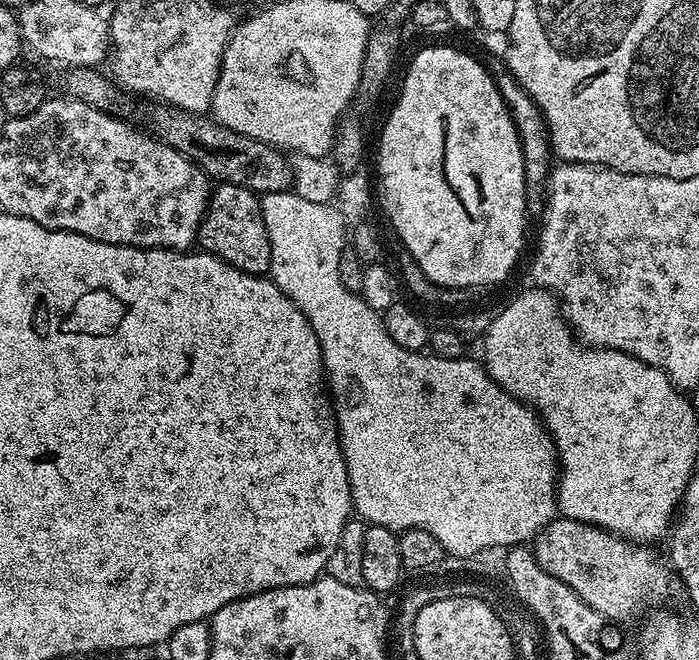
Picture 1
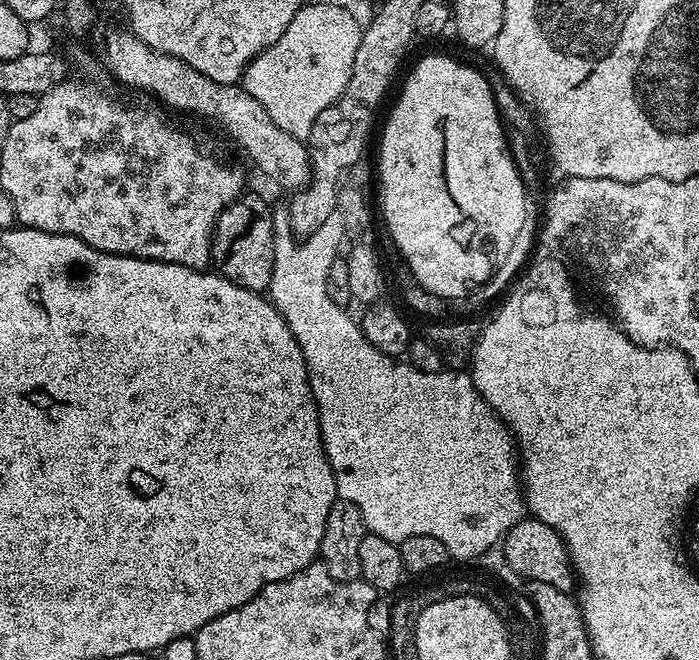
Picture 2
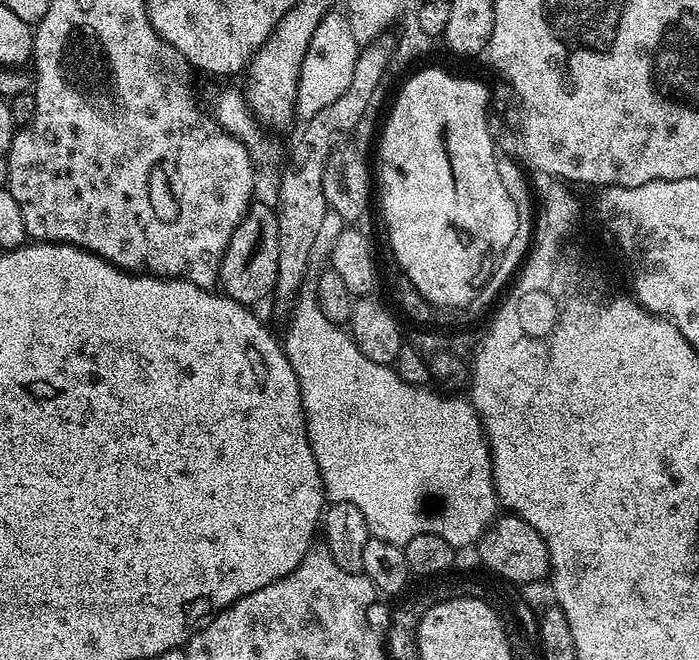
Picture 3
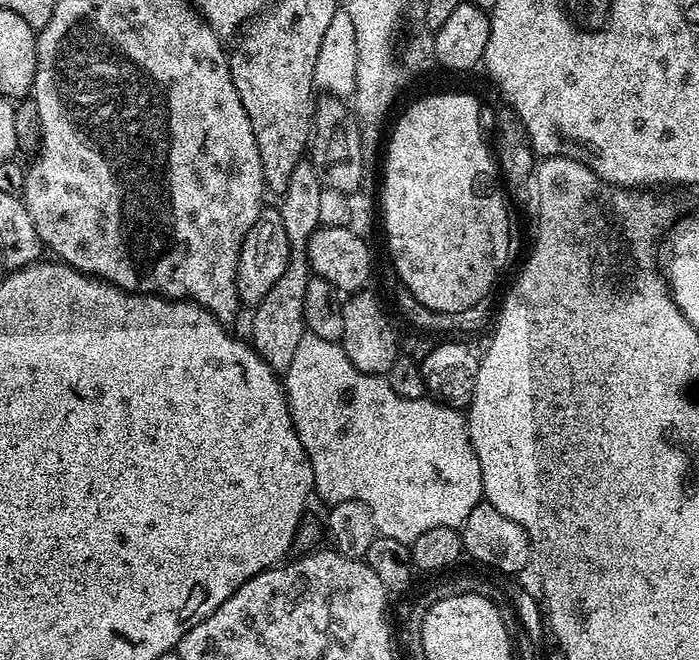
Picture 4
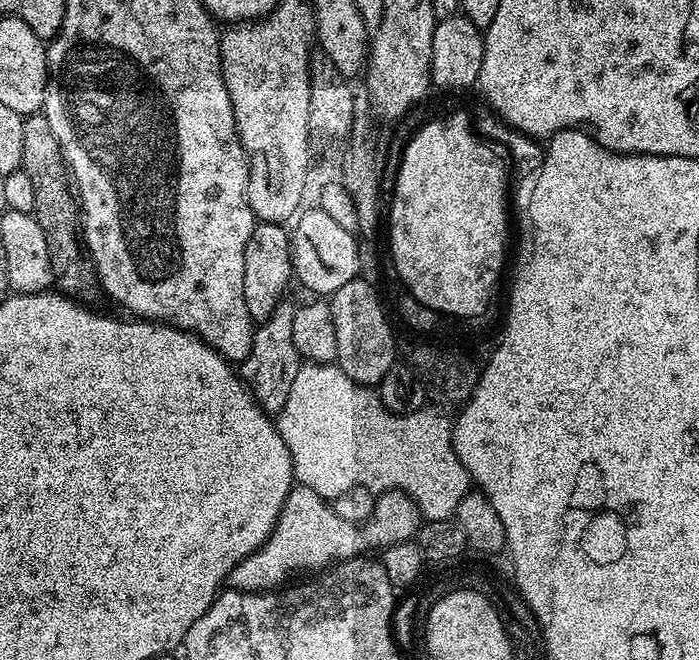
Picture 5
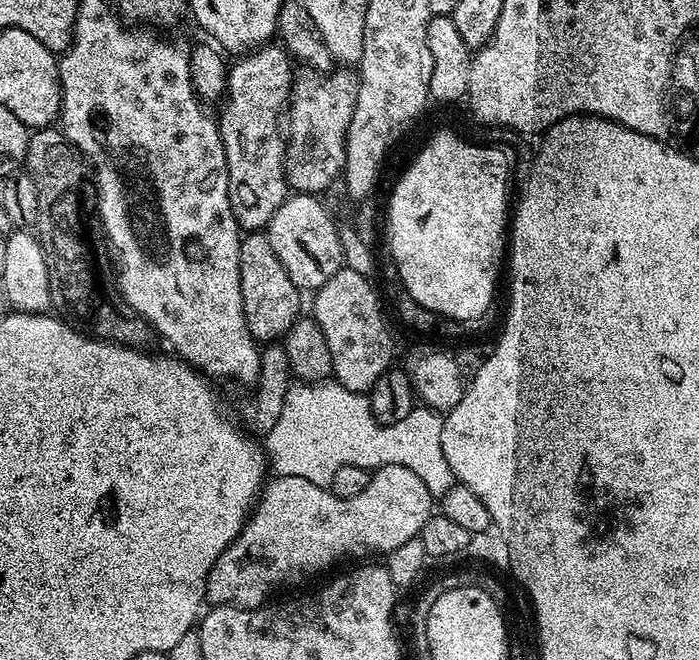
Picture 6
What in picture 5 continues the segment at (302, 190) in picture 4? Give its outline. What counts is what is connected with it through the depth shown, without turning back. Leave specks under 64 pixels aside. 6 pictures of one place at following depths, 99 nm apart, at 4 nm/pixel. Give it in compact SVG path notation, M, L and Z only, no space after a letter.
M281 302L267 318L259 321L258 327L253 329L250 354L240 364L241 377L248 380L256 403L271 416L278 416L285 408L290 396L291 383L294 382L302 363L297 347L294 346L293 311L293 305Z

